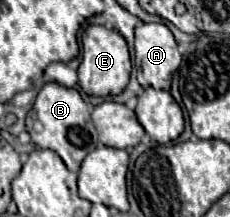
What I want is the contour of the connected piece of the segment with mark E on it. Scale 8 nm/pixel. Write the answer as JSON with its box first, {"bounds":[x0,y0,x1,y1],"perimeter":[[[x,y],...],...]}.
{"bounds":[77,24,131,98],"perimeter":[[[91,24],[85,28],[81,36],[81,46],[83,46],[83,58],[77,72],[83,92],[89,96],[103,96],[103,98],[121,94],[123,88],[129,84],[129,74],[131,74],[131,60],[125,38],[117,30]]]}

